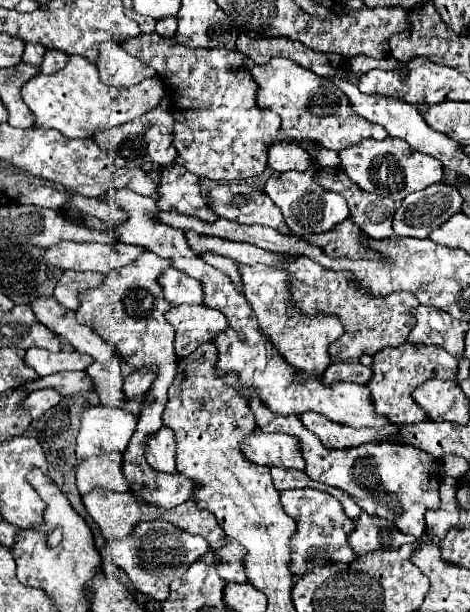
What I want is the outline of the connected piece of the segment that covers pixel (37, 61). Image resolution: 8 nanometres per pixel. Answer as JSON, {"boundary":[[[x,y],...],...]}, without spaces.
{"boundary":[[[27,43],[27,45],[25,45],[25,53],[23,53],[23,63],[31,63],[31,65],[41,65],[45,51],[47,51],[47,49],[43,49],[43,45]]]}

